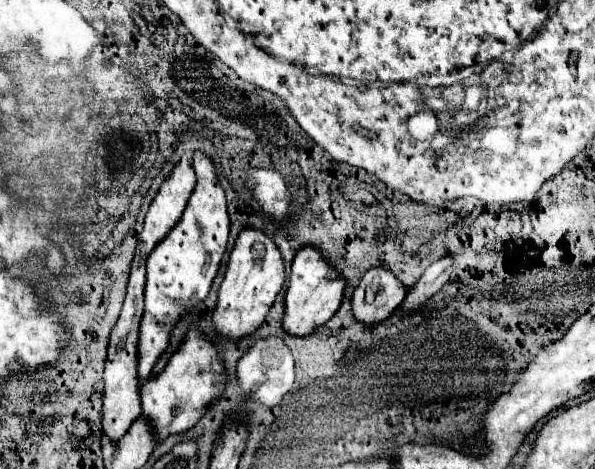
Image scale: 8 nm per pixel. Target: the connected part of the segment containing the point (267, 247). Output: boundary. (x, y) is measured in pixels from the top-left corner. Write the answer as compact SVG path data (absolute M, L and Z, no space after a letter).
M242 230L230 254L224 280L220 284L218 304L212 310L214 330L222 338L228 338L232 344L238 344L246 336L254 334L262 326L282 284L284 284L284 264L276 244L260 230Z

